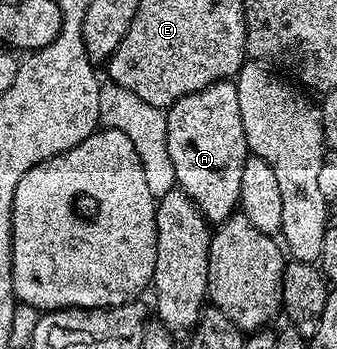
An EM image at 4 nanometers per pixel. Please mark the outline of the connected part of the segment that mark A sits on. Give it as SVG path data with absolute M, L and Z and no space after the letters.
M220 80L195 94L187 94L176 100L165 112L167 122L167 150L175 165L177 187L186 192L197 209L205 215L210 225L216 226L228 220L238 211L243 186L243 166L251 155L247 134L243 134L243 118L239 114L239 94L233 80Z

